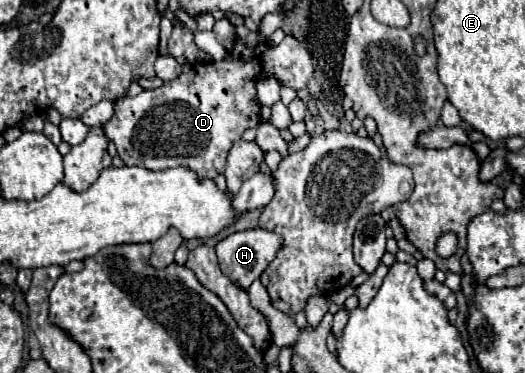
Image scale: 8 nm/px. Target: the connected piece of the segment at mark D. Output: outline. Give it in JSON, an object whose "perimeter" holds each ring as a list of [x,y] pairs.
{"perimeter":[[[228,19],[216,21],[214,33],[218,41],[226,47],[228,61],[210,61],[210,63],[192,65],[190,71],[182,73],[174,81],[166,81],[158,89],[142,91],[136,97],[122,97],[114,103],[114,115],[104,125],[104,131],[108,139],[116,145],[118,155],[126,165],[140,165],[146,169],[168,169],[168,167],[184,165],[196,171],[202,179],[204,177],[214,179],[218,173],[224,171],[226,155],[234,145],[234,141],[238,141],[246,129],[258,127],[260,123],[260,105],[254,103],[254,95],[256,95],[254,83],[260,77],[276,77],[282,85],[290,85],[292,89],[298,91],[306,85],[308,77],[312,75],[310,53],[306,51],[304,45],[296,45],[296,39],[292,35],[286,35],[278,47],[262,43],[250,49],[238,39]]]}

